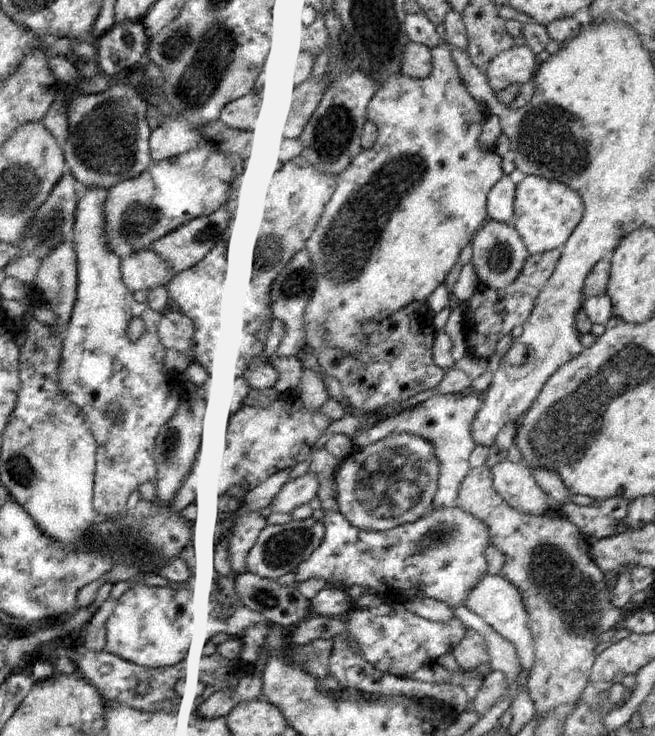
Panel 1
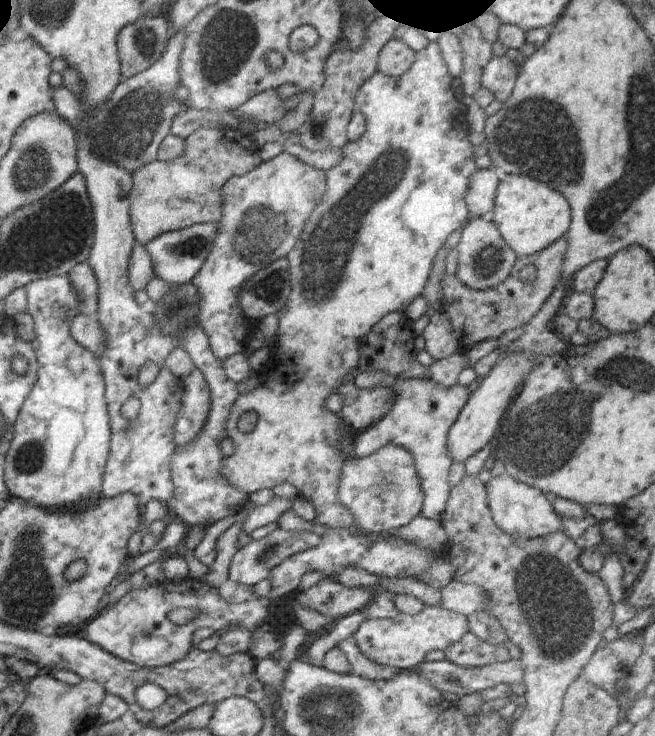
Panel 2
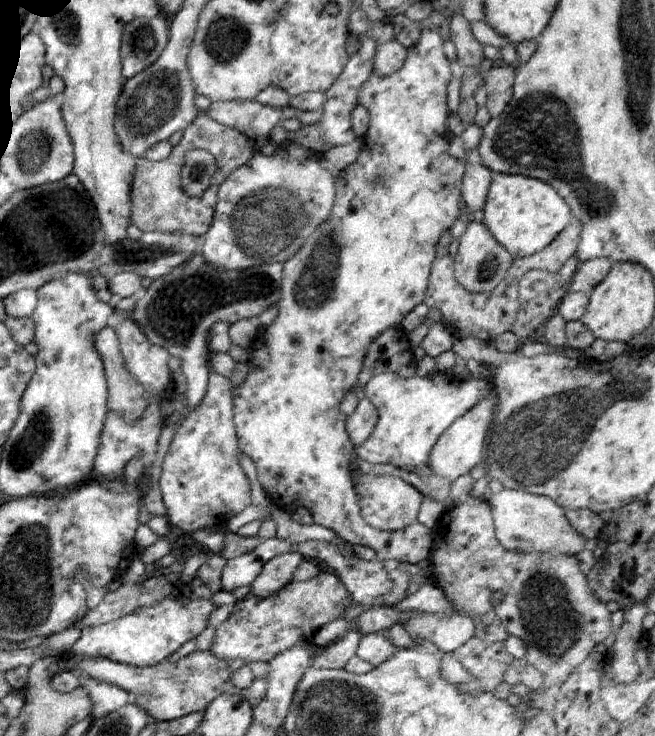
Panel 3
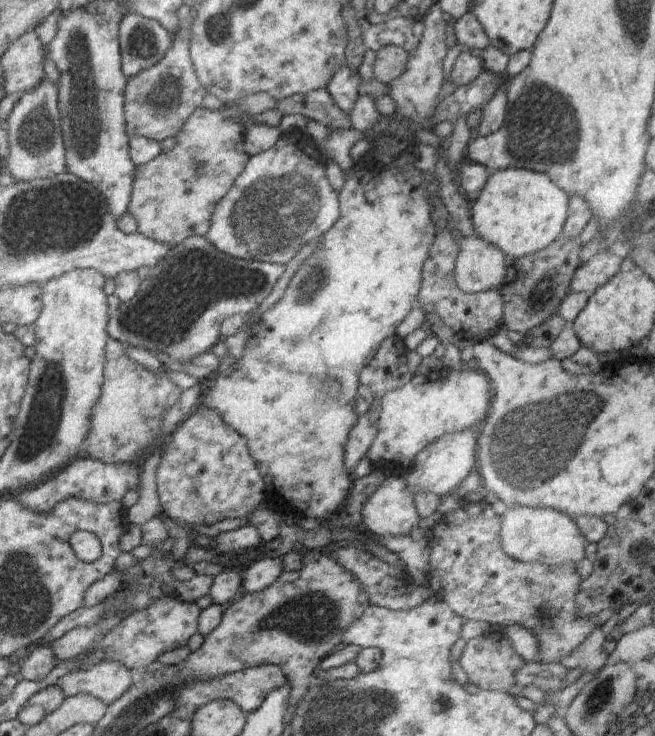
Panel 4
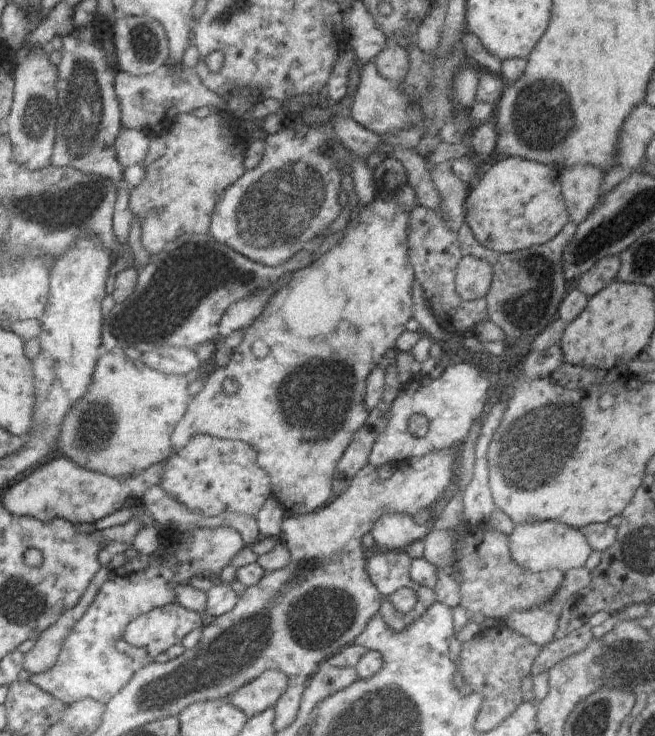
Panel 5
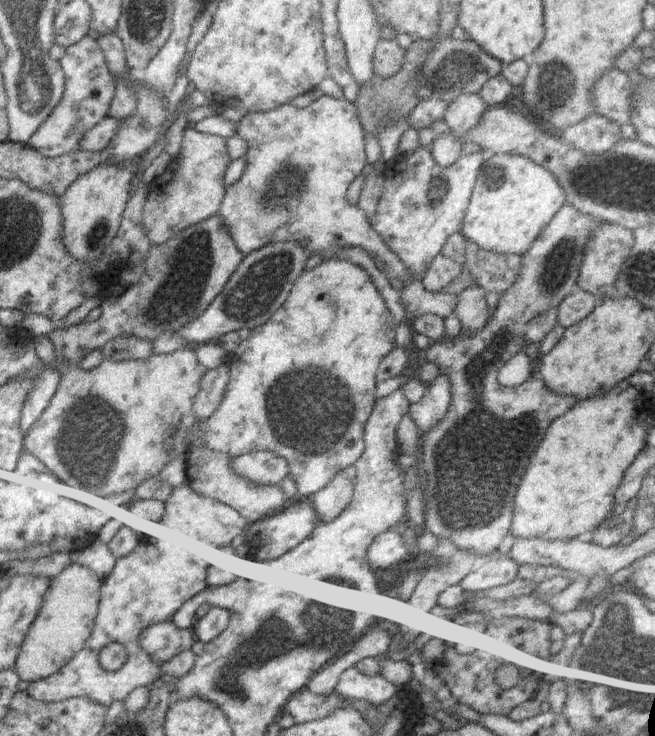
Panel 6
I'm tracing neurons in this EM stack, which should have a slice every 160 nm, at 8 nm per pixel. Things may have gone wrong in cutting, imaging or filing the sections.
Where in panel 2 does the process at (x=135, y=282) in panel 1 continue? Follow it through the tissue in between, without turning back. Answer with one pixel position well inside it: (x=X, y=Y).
(x=142, y=271)

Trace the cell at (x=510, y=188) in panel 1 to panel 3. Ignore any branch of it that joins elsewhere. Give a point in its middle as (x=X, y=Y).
(x=476, y=182)

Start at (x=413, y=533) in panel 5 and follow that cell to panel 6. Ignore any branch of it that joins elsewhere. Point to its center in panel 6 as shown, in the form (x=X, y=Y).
(x=389, y=548)

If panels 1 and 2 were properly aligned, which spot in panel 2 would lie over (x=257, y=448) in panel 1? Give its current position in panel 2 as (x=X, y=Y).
(x=249, y=447)

